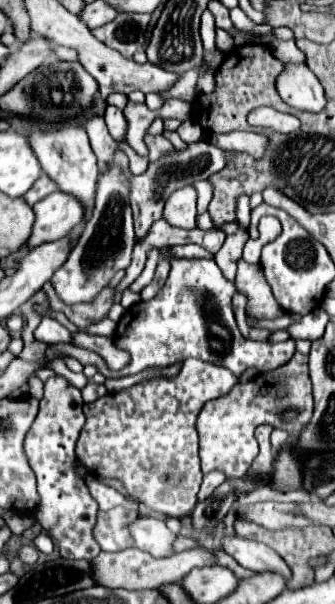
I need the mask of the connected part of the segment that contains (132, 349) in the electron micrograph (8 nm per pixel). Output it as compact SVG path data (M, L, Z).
M161 248L161 256L169 260L171 272L167 276L165 286L157 292L153 300L139 302L125 310L117 324L115 332L115 344L131 354L131 362L119 370L111 372L107 366L103 366L103 358L95 356L95 352L87 352L83 348L71 346L71 344L53 344L47 350L47 358L59 358L59 354L77 358L83 366L93 364L97 370L107 378L123 378L137 374L149 366L169 366L173 362L185 360L185 358L199 358L203 362L211 364L223 364L235 376L241 376L247 368L255 366L259 372L267 372L271 368L277 368L279 364L285 364L295 354L295 340L289 338L279 344L267 344L267 342L253 342L249 338L243 338L233 316L231 298L237 292L233 282L229 282L221 268L211 258L179 258L175 254L169 254L171 248Z

